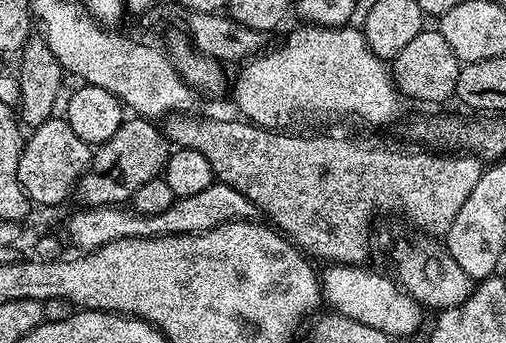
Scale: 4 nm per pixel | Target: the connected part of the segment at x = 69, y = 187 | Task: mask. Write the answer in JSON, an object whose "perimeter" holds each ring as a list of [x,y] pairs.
{"perimeter":[[[51,117],[39,127],[33,128],[22,144],[18,162],[18,180],[26,191],[26,198],[31,204],[43,203],[46,207],[64,202],[69,195],[75,194],[78,180],[89,169],[91,158],[91,144],[80,141],[65,118]]]}

